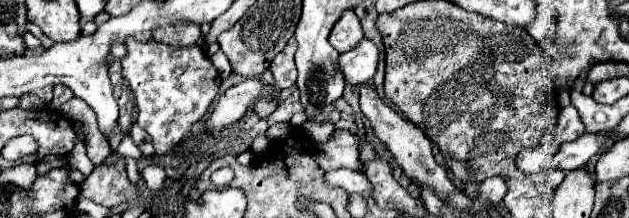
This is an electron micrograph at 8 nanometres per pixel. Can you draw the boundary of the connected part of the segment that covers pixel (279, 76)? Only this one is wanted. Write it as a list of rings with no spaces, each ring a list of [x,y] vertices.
[[[291,38],[289,44],[273,58],[273,62],[269,66],[271,72],[273,72],[273,80],[275,80],[275,84],[273,84],[275,94],[293,86],[295,80],[297,80],[297,68],[295,68],[295,62],[293,62],[295,50],[297,50],[297,42],[295,42],[295,38]]]

